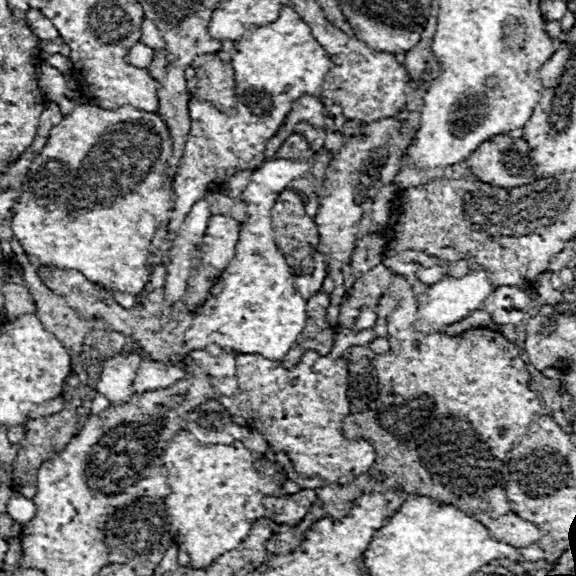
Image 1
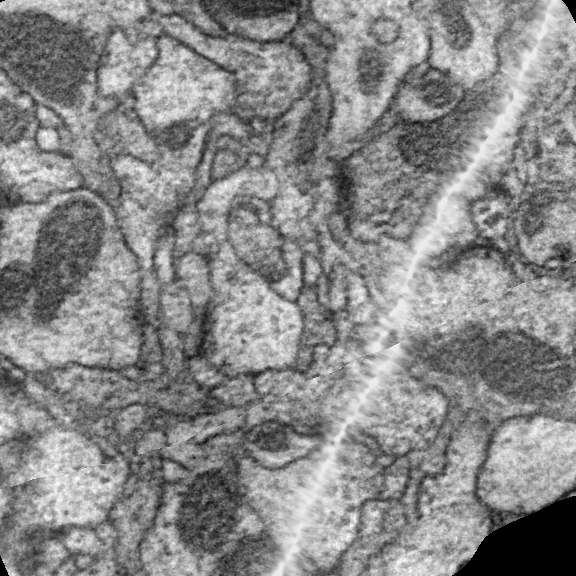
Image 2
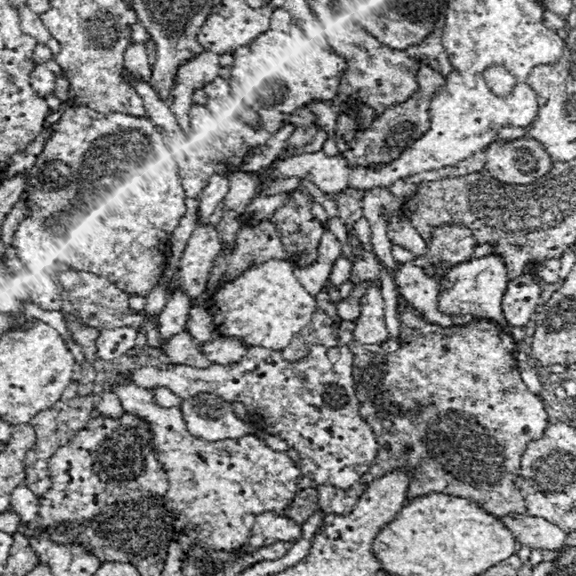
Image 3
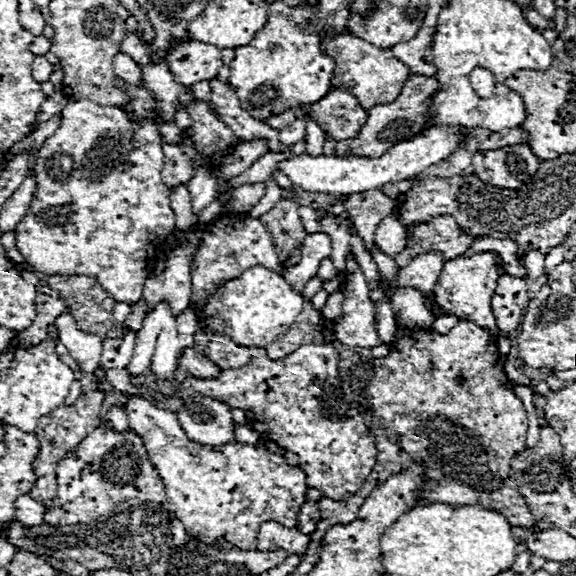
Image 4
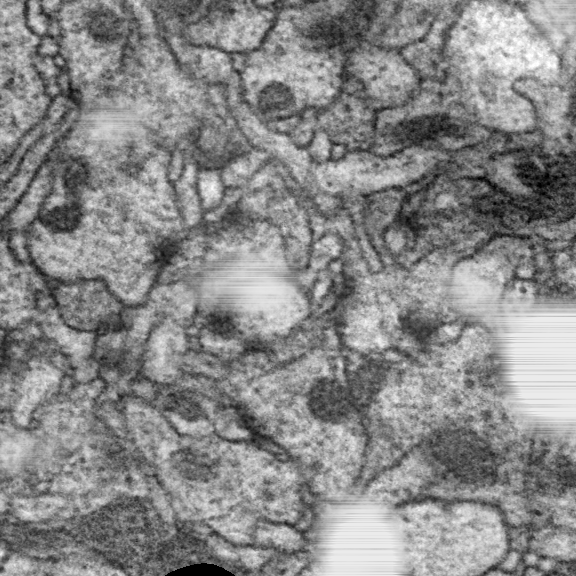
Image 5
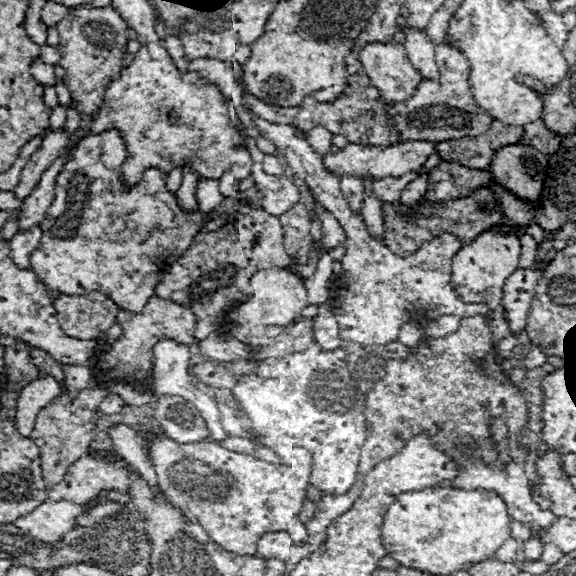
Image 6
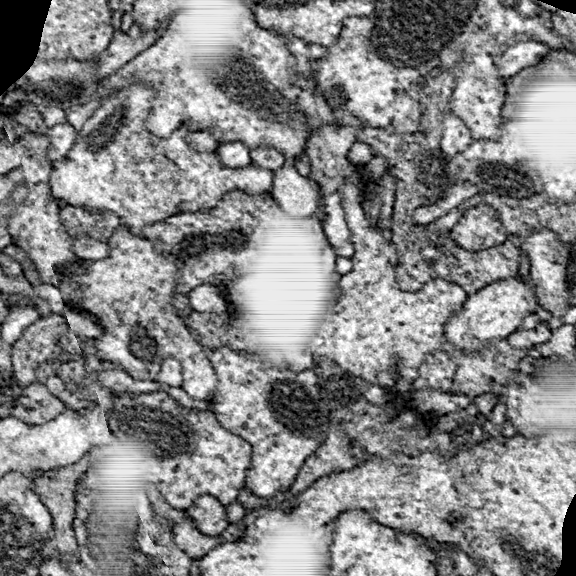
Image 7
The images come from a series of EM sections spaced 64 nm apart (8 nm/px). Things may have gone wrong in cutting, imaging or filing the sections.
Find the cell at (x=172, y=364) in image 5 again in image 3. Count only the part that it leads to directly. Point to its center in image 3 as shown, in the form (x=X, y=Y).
(x=174, y=318)

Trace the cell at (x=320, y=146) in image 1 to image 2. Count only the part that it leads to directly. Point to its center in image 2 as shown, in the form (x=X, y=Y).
(x=221, y=143)

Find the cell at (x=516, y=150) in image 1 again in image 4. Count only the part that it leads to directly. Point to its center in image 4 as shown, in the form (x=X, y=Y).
(x=511, y=168)

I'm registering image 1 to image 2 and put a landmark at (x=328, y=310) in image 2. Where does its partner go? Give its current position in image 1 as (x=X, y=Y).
(x=333, y=321)

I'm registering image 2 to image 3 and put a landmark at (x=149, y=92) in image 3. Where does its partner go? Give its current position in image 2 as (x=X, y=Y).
(x=73, y=163)

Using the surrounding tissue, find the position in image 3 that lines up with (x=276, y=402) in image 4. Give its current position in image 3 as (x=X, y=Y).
(x=274, y=394)

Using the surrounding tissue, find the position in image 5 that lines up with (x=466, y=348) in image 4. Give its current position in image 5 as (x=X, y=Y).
(x=474, y=351)

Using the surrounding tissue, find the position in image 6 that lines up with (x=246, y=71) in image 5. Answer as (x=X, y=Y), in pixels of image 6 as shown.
(x=246, y=61)

